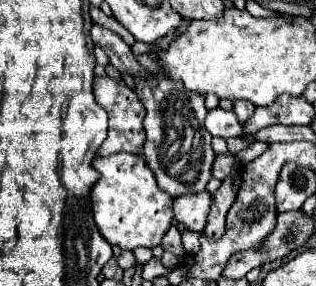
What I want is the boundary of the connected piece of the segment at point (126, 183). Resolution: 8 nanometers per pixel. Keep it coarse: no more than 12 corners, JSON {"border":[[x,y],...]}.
{"border":[[97,156],[91,212],[121,250],[157,246],[173,198],[143,156]]}

